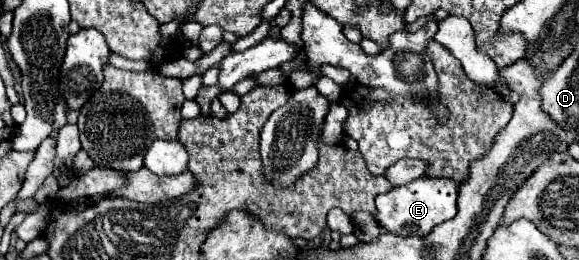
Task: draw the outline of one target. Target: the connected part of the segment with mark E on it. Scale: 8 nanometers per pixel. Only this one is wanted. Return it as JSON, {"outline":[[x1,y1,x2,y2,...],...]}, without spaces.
{"outline":[[417,178,405,186,397,186,375,198,379,224,393,234,417,234,427,236,437,224,455,216,459,182,451,178]]}

